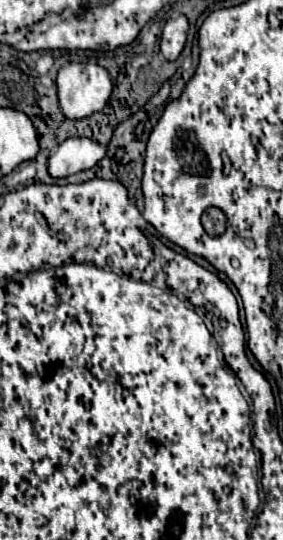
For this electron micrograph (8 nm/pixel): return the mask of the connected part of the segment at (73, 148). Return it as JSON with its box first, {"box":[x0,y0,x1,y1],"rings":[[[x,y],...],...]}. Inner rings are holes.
{"box":[47,139,105,179],"rings":[[[67,139],[59,145],[59,149],[49,157],[47,171],[55,179],[63,179],[75,175],[79,171],[91,169],[105,157],[105,149],[91,139]]]}

